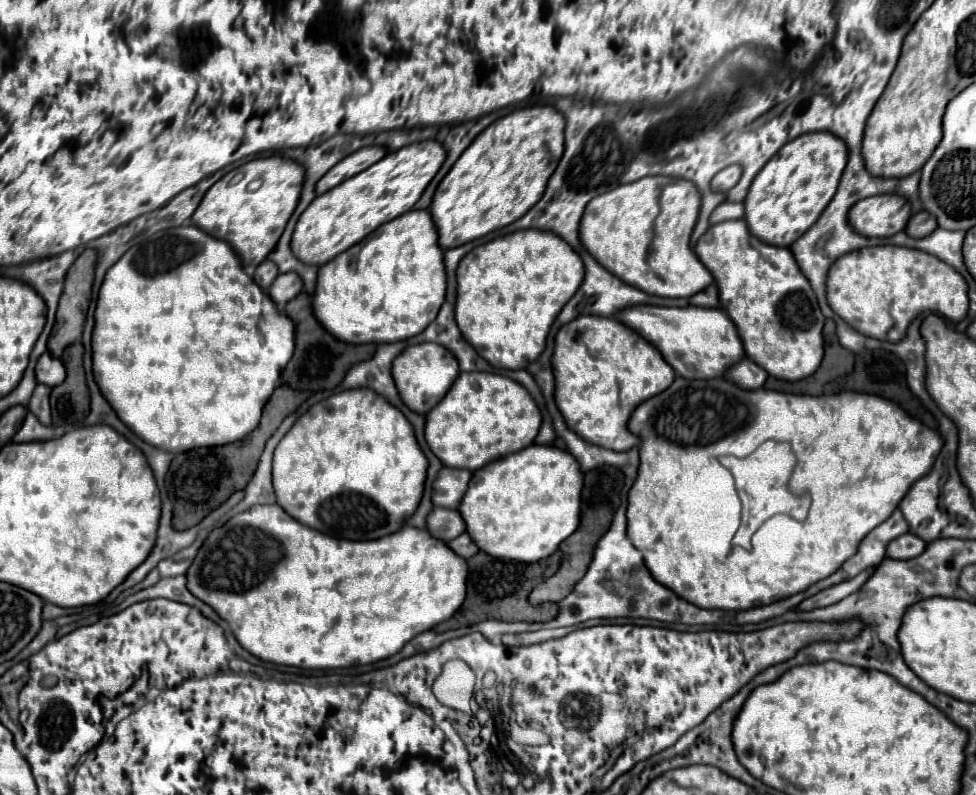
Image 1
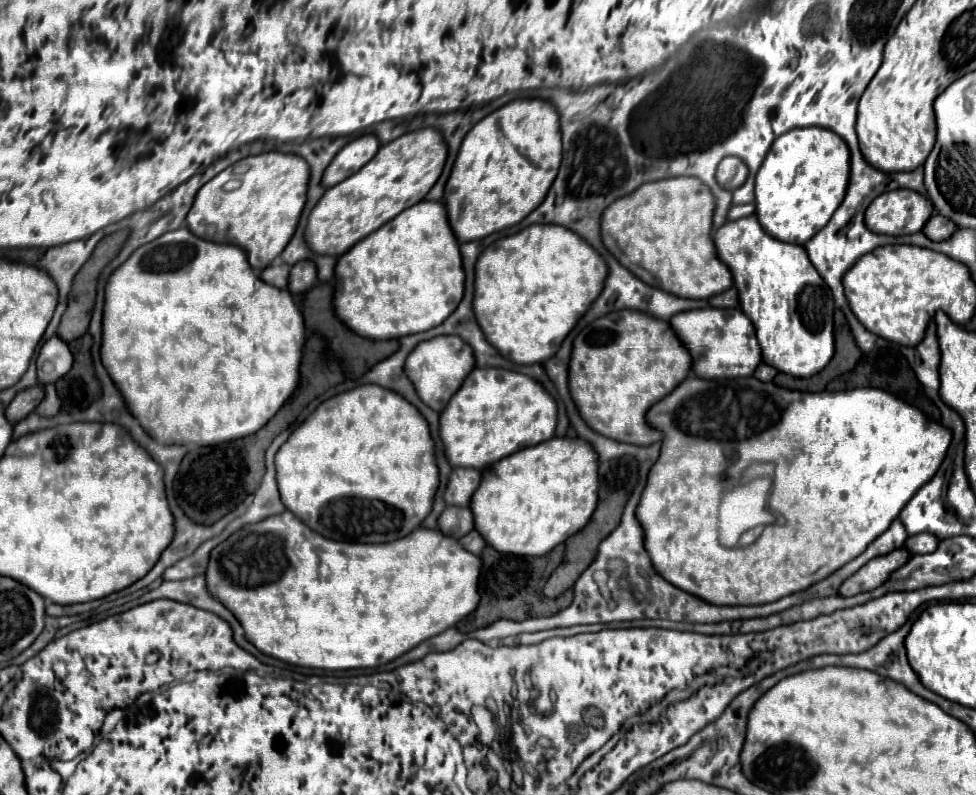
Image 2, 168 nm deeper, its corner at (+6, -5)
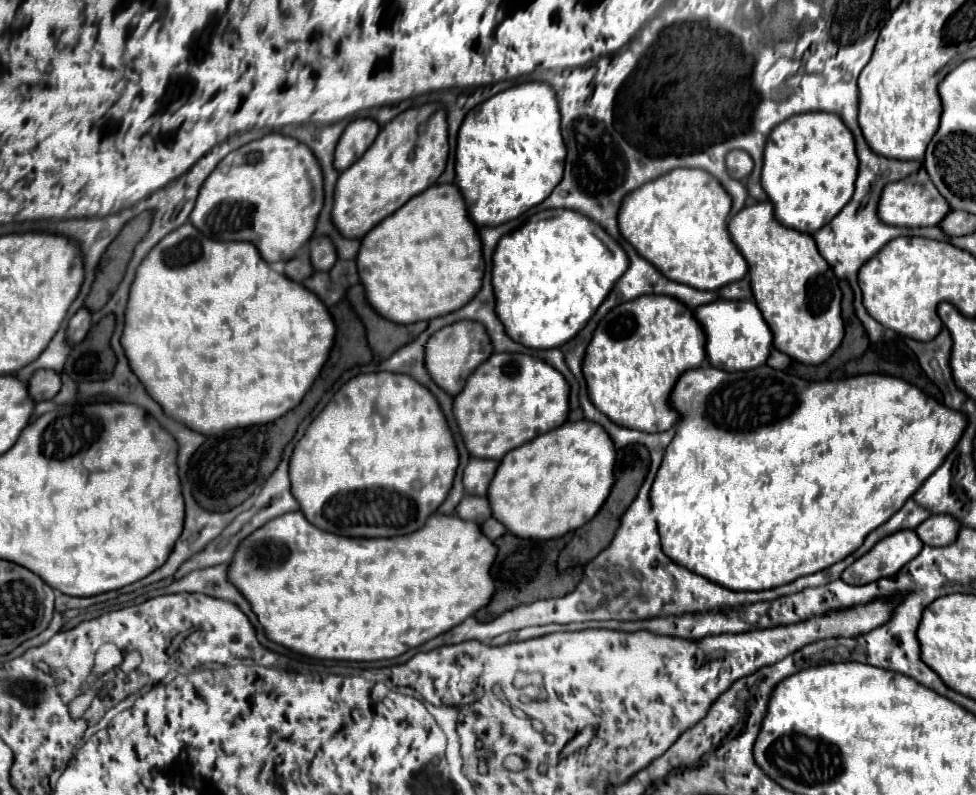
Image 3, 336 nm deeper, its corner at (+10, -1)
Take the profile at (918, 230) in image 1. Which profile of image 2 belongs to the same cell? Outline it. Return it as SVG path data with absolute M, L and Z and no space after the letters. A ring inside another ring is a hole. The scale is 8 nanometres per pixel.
M934 214L930 220L928 220L928 224L924 226L924 234L928 236L928 238L932 238L932 240L948 240L954 232L958 230L958 226L952 222L952 220L948 220L948 218L944 218L944 216L940 216L940 214Z

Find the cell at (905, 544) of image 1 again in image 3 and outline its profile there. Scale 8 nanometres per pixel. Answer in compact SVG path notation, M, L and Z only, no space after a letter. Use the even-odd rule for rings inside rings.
M940 514L940 516L930 516L928 520L924 520L916 528L916 534L928 546L948 546L956 540L958 530L960 530L958 520L952 520L950 516Z

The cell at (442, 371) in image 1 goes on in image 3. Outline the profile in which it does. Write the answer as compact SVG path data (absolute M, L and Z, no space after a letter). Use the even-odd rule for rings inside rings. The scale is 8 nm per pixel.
M462 320L444 326L436 334L432 334L432 338L424 346L424 366L438 388L442 388L448 396L456 396L462 390L466 378L472 374L472 370L480 366L484 360L488 360L490 354L492 346L482 324Z

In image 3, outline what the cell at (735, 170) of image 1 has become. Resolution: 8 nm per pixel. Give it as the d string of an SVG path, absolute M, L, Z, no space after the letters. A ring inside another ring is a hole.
M732 150L726 154L726 170L734 180L746 180L752 172L752 158L744 150Z

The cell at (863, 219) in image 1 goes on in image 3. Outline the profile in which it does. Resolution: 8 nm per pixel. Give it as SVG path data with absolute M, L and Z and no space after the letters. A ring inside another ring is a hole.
M924 168L900 182L888 184L884 188L884 194L880 196L880 206L878 206L878 214L882 222L888 222L892 226L904 226L904 228L936 226L948 214L948 210L950 210L948 202L940 196L936 186L932 186L932 180L928 178Z

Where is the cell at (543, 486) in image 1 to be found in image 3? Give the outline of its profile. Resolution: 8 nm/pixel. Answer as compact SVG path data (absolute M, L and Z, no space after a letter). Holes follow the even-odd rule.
M566 422L500 460L488 488L492 516L516 538L560 538L584 526L602 508L614 484L614 462L614 444L598 424Z

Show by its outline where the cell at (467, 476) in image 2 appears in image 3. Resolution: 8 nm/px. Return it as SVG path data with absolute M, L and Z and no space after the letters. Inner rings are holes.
M470 458L468 466L464 468L464 492L472 496L486 496L488 484L498 468L498 462L484 460L484 458Z

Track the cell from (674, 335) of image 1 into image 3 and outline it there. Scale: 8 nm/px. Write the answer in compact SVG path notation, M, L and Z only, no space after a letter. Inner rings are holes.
M716 300L694 308L694 318L706 336L706 356L718 370L752 370L762 366L772 348L772 332L752 300Z

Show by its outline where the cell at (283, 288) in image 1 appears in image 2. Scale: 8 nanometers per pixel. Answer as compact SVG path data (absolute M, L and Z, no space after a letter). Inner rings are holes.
M300 260L298 264L292 266L292 278L288 282L290 292L306 292L318 278L316 264L312 260Z

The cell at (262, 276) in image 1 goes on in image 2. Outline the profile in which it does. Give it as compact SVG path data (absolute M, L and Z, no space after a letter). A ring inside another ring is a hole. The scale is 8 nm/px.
M274 260L274 262L262 272L262 278L264 278L264 282L268 282L268 284L272 284L272 286L286 288L286 286L288 286L288 274L290 274L290 266L288 266L286 262Z

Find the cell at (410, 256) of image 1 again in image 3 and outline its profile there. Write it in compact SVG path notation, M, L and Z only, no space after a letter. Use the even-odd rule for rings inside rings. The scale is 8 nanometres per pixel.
M434 184L416 198L410 198L400 210L376 224L362 240L356 256L356 268L364 286L366 302L382 318L396 324L426 322L450 314L464 306L482 284L484 258L476 224L470 220L464 200L454 184Z

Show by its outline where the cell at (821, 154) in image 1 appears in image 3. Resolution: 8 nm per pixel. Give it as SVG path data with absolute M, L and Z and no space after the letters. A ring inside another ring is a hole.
M806 112L778 124L764 150L762 188L780 224L814 234L828 224L852 198L858 174L854 138L836 114Z

